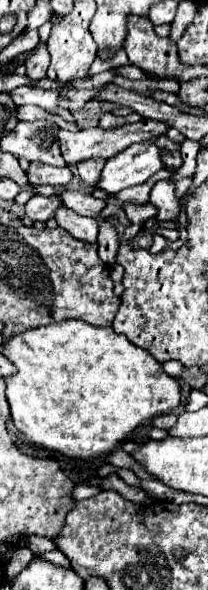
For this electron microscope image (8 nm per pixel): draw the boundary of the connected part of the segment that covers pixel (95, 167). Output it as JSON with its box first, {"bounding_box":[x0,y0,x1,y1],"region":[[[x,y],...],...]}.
{"bounding_box":[77,158,105,186],"region":[[[89,158],[89,160],[83,160],[77,164],[77,170],[79,170],[79,176],[83,178],[83,182],[87,182],[89,186],[95,186],[95,182],[99,180],[99,174],[105,166],[105,158]]]}

